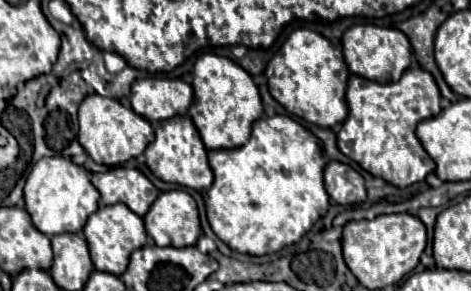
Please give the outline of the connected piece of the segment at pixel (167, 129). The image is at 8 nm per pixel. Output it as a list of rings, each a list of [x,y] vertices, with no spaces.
[[[176,115],[172,119],[154,123],[154,133],[156,139],[146,147],[144,155],[146,155],[146,165],[158,179],[168,183],[178,183],[182,187],[196,191],[204,191],[212,185],[212,169],[208,165],[208,155],[206,155],[208,151],[188,115]]]

